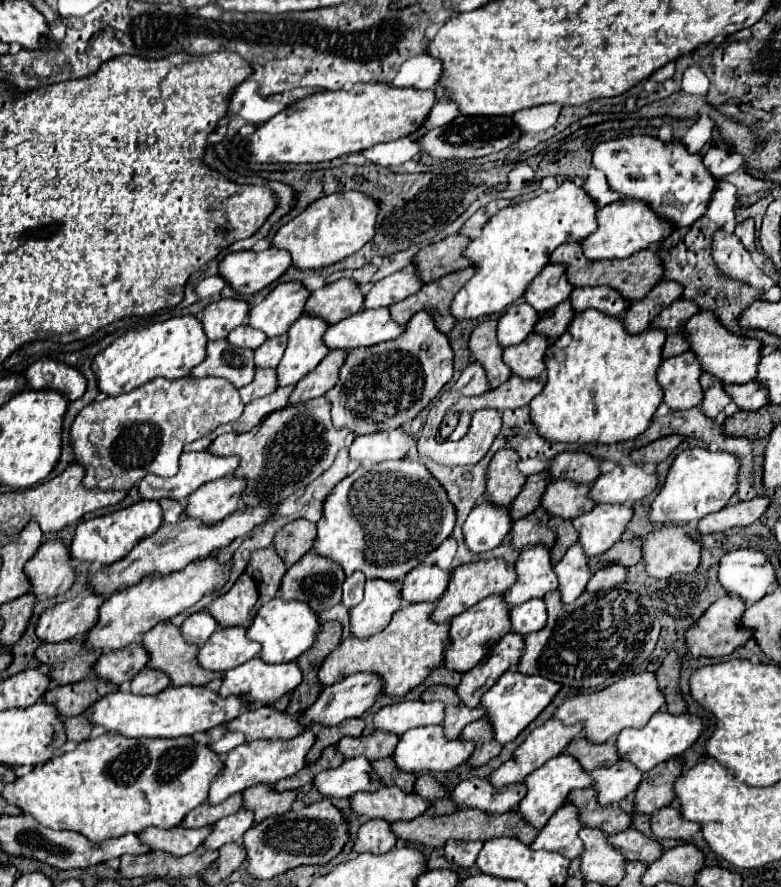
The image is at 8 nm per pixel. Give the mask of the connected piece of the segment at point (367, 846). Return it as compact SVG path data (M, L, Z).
M372 819L358 829L354 839L354 853L370 851L374 855L386 853L396 845L396 837L390 831L390 823L384 819Z

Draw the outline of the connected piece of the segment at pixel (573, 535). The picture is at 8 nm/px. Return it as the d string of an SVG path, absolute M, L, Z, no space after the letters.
M552 517L552 519L548 521L548 525L550 525L550 529L556 533L556 543L554 543L554 547L550 549L550 559L552 559L552 563L558 563L560 557L566 553L566 549L578 541L578 533L574 531L572 523L566 521L566 519Z

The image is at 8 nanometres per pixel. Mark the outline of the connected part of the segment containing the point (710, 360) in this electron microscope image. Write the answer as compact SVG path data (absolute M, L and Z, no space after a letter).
M700 311L686 323L686 337L690 337L690 351L698 357L702 371L718 377L722 383L748 383L756 377L756 365L760 359L762 345L748 337L738 337L726 331L712 313Z

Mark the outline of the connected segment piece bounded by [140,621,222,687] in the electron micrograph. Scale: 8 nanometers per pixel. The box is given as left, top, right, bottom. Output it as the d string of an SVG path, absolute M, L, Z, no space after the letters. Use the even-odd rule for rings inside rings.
M162 621L154 629L150 629L148 633L144 633L142 639L140 639L140 645L148 651L148 657L150 657L148 663L146 663L146 667L166 673L170 677L170 681L172 681L174 687L180 687L180 685L204 685L204 683L212 681L212 679L222 677L222 673L206 671L206 669L202 669L202 667L196 665L196 651L198 651L198 647L196 645L188 645L182 639L180 629L176 625L172 625L170 621Z

